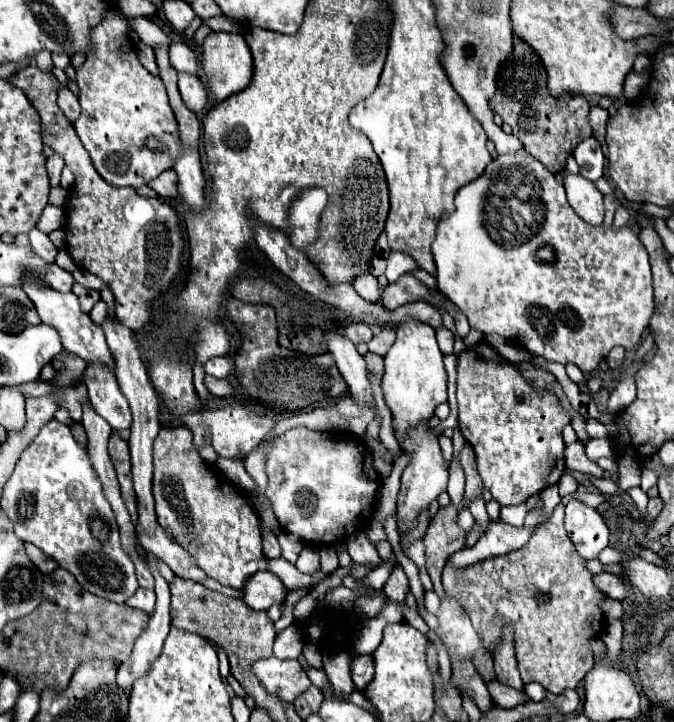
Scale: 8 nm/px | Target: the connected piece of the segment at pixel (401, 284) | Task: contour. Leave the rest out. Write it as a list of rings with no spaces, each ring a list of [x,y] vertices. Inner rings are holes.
[[[404,273],[396,283],[388,285],[384,289],[384,295],[382,295],[382,305],[386,309],[396,309],[400,305],[406,305],[406,303],[414,303],[414,301],[426,301],[434,307],[440,307],[444,309],[444,303],[446,303],[446,297],[440,295],[438,291],[432,291],[428,289],[422,281],[418,281],[412,273]]]

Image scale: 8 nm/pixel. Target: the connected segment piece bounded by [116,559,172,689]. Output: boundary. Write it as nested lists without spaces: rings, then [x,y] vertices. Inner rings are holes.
[[[146,559],[148,565],[150,565],[150,571],[156,579],[156,611],[152,613],[150,621],[148,621],[148,627],[144,629],[144,633],[136,639],[134,643],[134,649],[132,649],[132,655],[126,663],[120,665],[118,669],[118,679],[116,683],[120,687],[126,687],[130,689],[132,683],[142,677],[142,673],[146,673],[150,661],[154,661],[154,657],[158,657],[158,653],[162,653],[162,645],[164,645],[164,639],[170,631],[170,585],[166,583],[166,579],[160,575],[158,567],[154,561]]]

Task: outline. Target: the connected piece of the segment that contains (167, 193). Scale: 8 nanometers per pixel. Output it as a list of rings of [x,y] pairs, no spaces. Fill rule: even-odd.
[[[168,169],[168,171],[164,171],[160,177],[156,177],[156,179],[152,179],[150,183],[148,183],[148,187],[152,187],[160,197],[176,197],[178,195],[178,191],[176,191],[176,173],[172,171],[172,169]]]

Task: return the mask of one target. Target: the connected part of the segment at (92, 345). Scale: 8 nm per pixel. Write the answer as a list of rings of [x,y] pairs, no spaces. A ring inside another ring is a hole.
[[[30,277],[30,283],[26,281],[24,291],[28,293],[30,301],[36,305],[42,323],[54,327],[60,333],[62,345],[64,345],[66,351],[70,351],[70,353],[86,359],[88,363],[90,361],[102,361],[102,363],[110,365],[110,369],[114,367],[110,351],[108,351],[108,345],[106,345],[106,339],[104,339],[104,333],[102,333],[102,327],[96,325],[96,323],[92,323],[92,319],[80,309],[78,297],[72,291],[58,293],[54,289],[46,289],[46,285],[42,285],[40,281],[34,281],[34,277]]]

